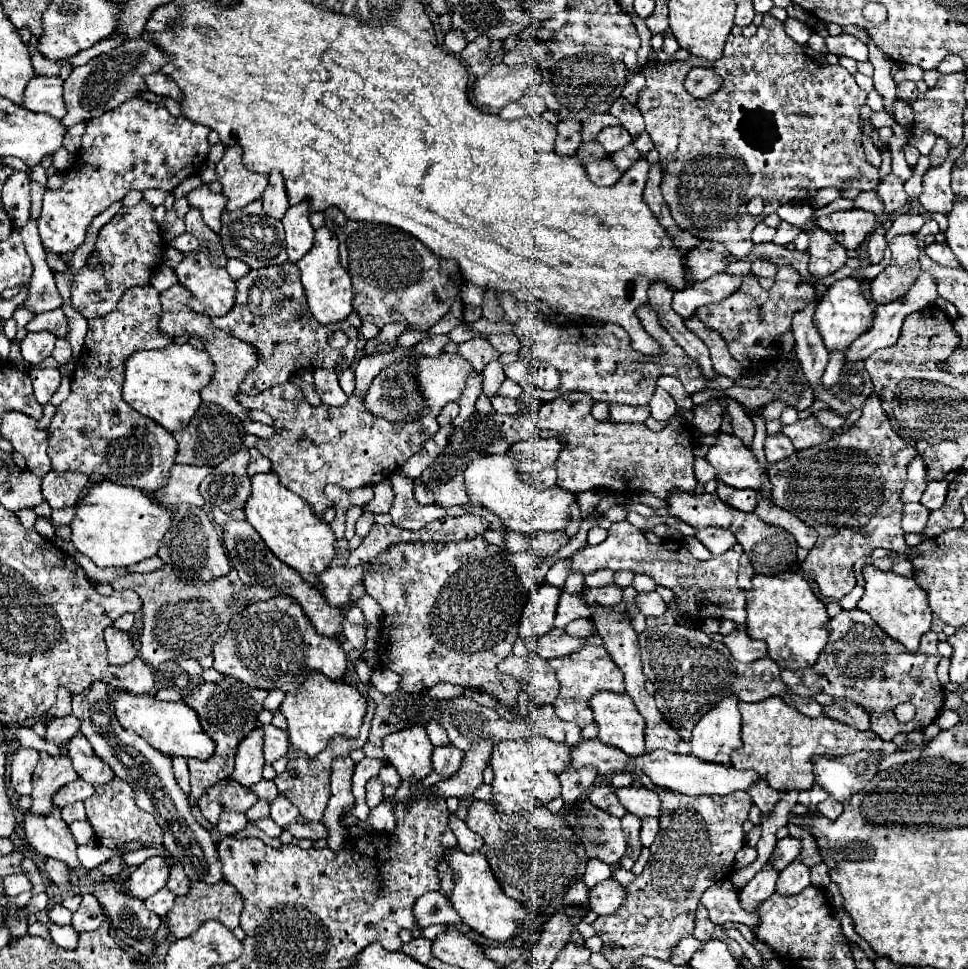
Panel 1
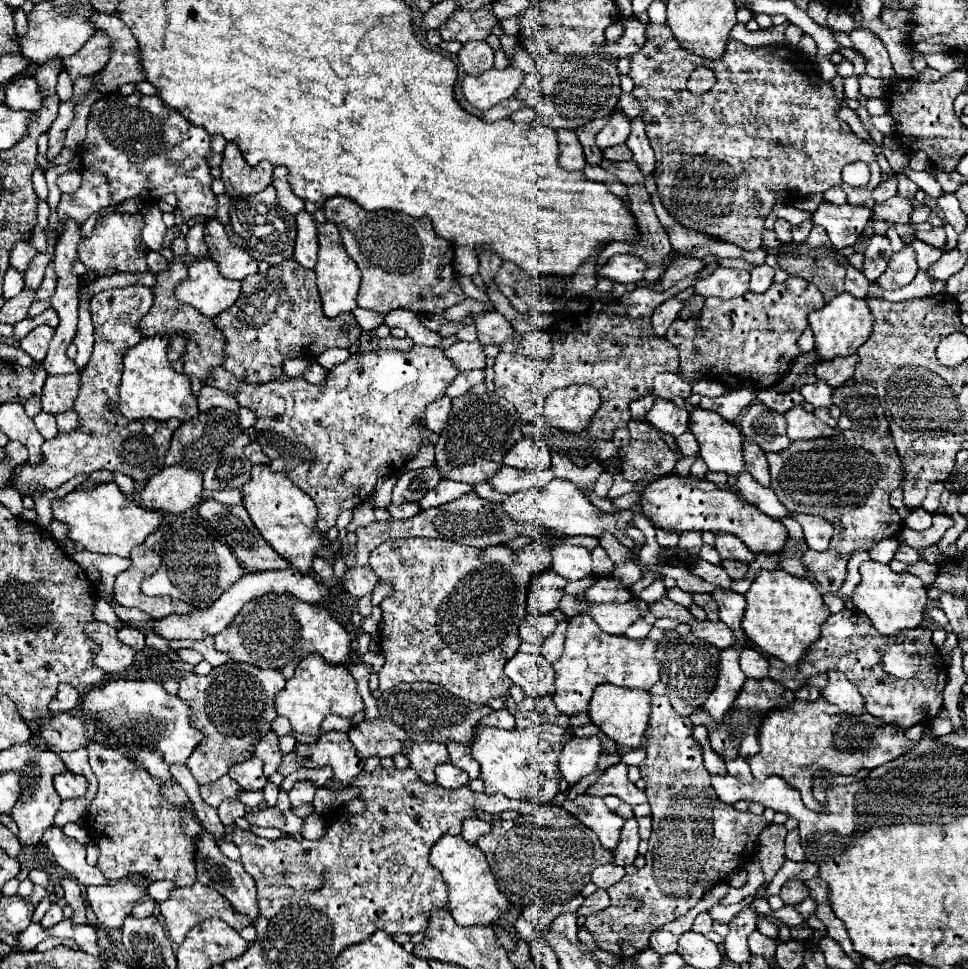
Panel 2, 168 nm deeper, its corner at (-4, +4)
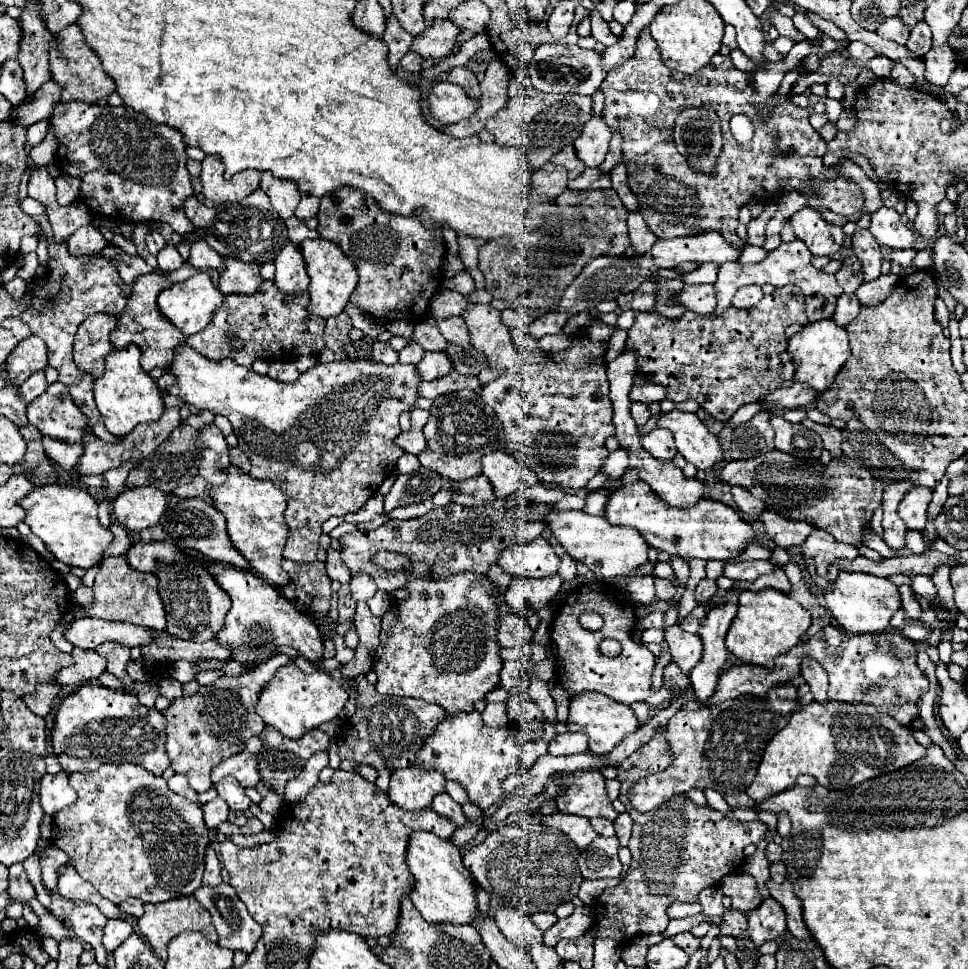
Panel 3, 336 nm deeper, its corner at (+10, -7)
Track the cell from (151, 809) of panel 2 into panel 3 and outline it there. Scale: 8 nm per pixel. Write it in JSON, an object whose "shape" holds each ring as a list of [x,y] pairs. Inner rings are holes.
{"shape":[[[128,762],[126,764],[102,764],[94,772],[88,772],[88,770],[84,770],[84,772],[72,772],[70,778],[74,778],[74,790],[78,792],[78,800],[52,816],[54,818],[54,824],[52,824],[52,842],[58,848],[62,848],[72,858],[70,866],[74,866],[78,870],[78,874],[84,880],[88,880],[104,898],[108,898],[110,902],[118,904],[124,898],[134,896],[134,898],[140,898],[142,902],[158,904],[158,902],[172,900],[176,896],[190,896],[190,894],[194,894],[194,890],[200,888],[202,874],[204,874],[204,850],[206,850],[210,838],[208,838],[208,828],[204,824],[204,818],[202,818],[202,808],[198,804],[188,802],[186,798],[180,798],[178,794],[170,792],[164,778],[156,778],[150,772],[146,772],[142,766],[128,764]]]}

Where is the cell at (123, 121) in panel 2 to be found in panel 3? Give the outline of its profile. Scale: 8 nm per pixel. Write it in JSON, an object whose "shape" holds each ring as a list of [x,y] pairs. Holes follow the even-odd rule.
{"shape":[[[70,102],[66,106],[58,104],[52,116],[54,134],[58,138],[58,162],[62,172],[76,176],[82,180],[78,200],[86,204],[86,208],[96,216],[114,218],[120,216],[130,224],[138,222],[166,222],[180,236],[194,230],[194,224],[186,218],[182,210],[182,202],[194,194],[190,184],[190,174],[186,170],[186,144],[182,134],[172,126],[154,124],[144,114],[130,110],[128,106],[98,106],[98,104],[82,104]]]}

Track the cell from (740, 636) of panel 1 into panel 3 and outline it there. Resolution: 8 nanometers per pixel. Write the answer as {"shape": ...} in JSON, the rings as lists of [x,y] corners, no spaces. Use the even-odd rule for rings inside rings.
{"shape":[[[678,624],[666,626],[664,638],[670,646],[672,660],[688,674],[702,658],[702,638],[698,638],[698,634],[684,632]]]}

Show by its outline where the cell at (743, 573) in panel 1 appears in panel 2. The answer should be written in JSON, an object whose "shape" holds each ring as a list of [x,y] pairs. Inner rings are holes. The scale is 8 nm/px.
{"shape":[[[722,561],[722,567],[724,567],[724,571],[728,573],[728,577],[730,577],[732,581],[744,579],[746,573],[748,573],[748,565],[736,563],[736,561]]]}

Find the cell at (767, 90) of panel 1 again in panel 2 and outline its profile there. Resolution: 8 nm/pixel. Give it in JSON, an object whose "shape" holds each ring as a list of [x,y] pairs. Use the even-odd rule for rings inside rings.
{"shape":[[[648,23],[648,25],[646,25],[646,43],[644,43],[644,47],[630,59],[628,77],[632,77],[632,81],[636,81],[632,95],[634,95],[634,97],[642,103],[642,107],[644,107],[646,135],[648,135],[648,141],[650,141],[652,149],[654,149],[654,153],[656,153],[654,179],[656,179],[656,185],[658,185],[660,201],[662,201],[662,205],[666,207],[666,211],[668,211],[680,225],[684,225],[684,227],[688,227],[688,229],[694,229],[694,231],[698,231],[698,233],[706,233],[706,235],[718,237],[718,239],[722,239],[722,241],[734,243],[734,245],[738,245],[738,247],[742,247],[742,249],[746,249],[746,251],[754,251],[754,249],[760,249],[760,247],[762,247],[760,235],[764,233],[764,227],[762,227],[762,225],[764,225],[764,217],[772,211],[772,205],[774,205],[776,201],[782,201],[782,199],[786,199],[786,197],[788,197],[788,201],[792,201],[792,199],[796,199],[796,197],[804,197],[804,195],[812,195],[812,193],[822,193],[822,191],[826,191],[826,189],[832,187],[832,185],[840,185],[840,187],[844,189],[844,193],[846,193],[846,201],[848,201],[850,205],[854,205],[854,207],[860,207],[860,205],[864,205],[864,203],[870,199],[874,187],[882,181],[882,171],[880,171],[880,167],[878,167],[874,149],[872,149],[866,141],[862,141],[860,137],[856,137],[856,135],[850,131],[848,123],[844,123],[844,121],[840,121],[840,119],[836,117],[838,99],[836,99],[834,93],[832,93],[832,85],[830,85],[828,81],[824,81],[824,79],[816,73],[816,65],[814,65],[808,57],[804,57],[802,53],[796,53],[796,51],[792,51],[792,49],[788,49],[788,47],[784,47],[784,45],[780,45],[780,47],[748,47],[748,45],[744,45],[744,43],[740,43],[740,41],[730,39],[728,45],[726,45],[724,55],[722,55],[720,59],[716,59],[716,61],[708,61],[708,59],[700,59],[698,55],[692,55],[690,51],[684,51],[684,49],[680,47],[680,43],[676,43],[676,39],[674,39],[674,35],[672,35],[672,31],[670,31],[668,25]],[[696,67],[708,67],[710,71],[714,71],[714,75],[716,75],[716,79],[718,79],[716,85],[714,85],[714,89],[712,89],[710,93],[706,93],[706,95],[700,95],[700,97],[696,97],[696,95],[692,95],[692,93],[686,91],[686,83],[688,83],[688,79],[690,79],[690,73],[692,73]],[[642,77],[644,77],[644,79],[642,79]],[[792,101],[810,101],[810,105],[800,107],[800,105],[794,105]],[[790,115],[794,115],[796,119],[790,119]],[[684,155],[692,155],[692,157],[702,155],[702,157],[710,157],[710,159],[692,159],[692,157],[684,157]],[[854,161],[864,161],[864,163],[868,163],[868,167],[870,167],[870,181],[868,181],[868,185],[864,185],[864,187],[850,187],[850,185],[844,185],[844,183],[842,183],[840,173],[842,173],[844,165],[854,163]],[[752,199],[760,199],[760,201],[762,201],[762,207],[760,207],[760,209],[754,209],[754,205],[750,205]]]}

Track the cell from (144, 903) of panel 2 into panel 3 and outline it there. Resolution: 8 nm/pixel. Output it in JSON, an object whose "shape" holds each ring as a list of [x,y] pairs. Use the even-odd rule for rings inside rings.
{"shape":[[[114,918],[114,920],[108,920],[106,928],[104,928],[104,948],[108,952],[114,952],[114,948],[120,946],[120,942],[124,942],[130,934],[132,934],[132,924],[124,918]]]}

